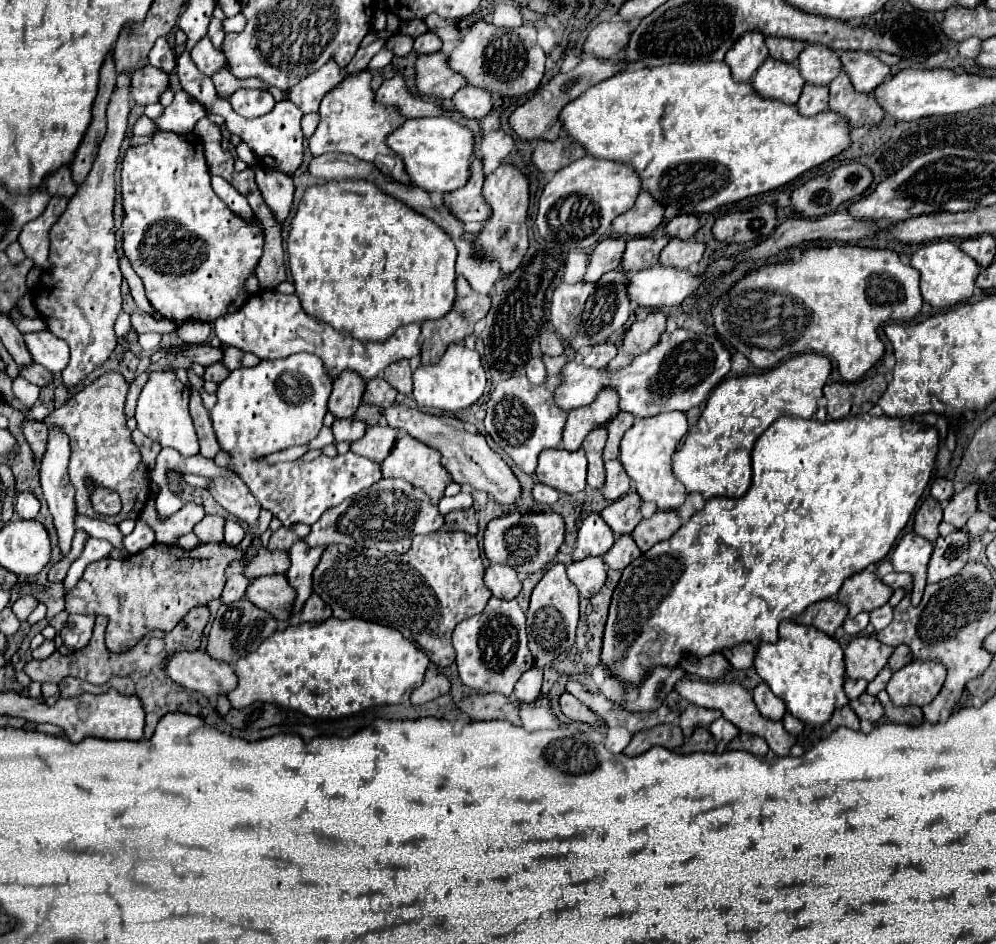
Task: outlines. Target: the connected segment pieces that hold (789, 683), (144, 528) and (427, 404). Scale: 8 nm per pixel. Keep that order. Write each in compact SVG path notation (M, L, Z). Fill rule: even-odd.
M792 620L780 624L778 642L760 642L754 658L756 674L772 688L772 692L784 700L788 712L808 724L824 724L832 712L848 704L842 690L844 684L844 656L842 646L832 638L816 630L814 626L802 626Z
M137 519L134 531L124 537L123 544L130 554L136 554L155 543L155 533L140 519Z
M450 344L438 362L420 364L412 372L412 382L414 382L414 400L420 408L456 412L466 406L472 406L484 394L486 374L476 350L468 350L464 344Z

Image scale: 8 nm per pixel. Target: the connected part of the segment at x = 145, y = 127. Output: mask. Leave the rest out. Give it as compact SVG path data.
M142 114L142 116L136 120L136 124L134 124L134 128L132 128L132 134L134 134L134 136L152 136L155 130L156 128L152 120Z

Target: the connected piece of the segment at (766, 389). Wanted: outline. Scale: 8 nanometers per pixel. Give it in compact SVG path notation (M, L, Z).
M806 352L802 356L790 356L790 360L784 360L780 366L766 370L759 374L746 374L736 378L726 378L720 382L714 392L710 394L706 408L702 410L698 424L694 430L690 430L682 442L682 446L672 456L672 472L674 476L686 486L688 492L700 492L704 498L724 496L724 498L740 498L752 482L752 462L750 454L754 448L754 442L758 436L780 416L800 416L800 418L812 418L816 412L816 402L822 396L822 388L830 376L832 364L826 356Z

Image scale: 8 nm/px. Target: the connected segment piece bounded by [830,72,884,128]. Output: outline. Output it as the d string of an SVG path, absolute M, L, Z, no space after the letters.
M840 72L834 82L830 82L830 110L846 116L850 124L856 126L878 126L884 118L884 110L874 100L872 94L860 94L846 78L846 72Z

